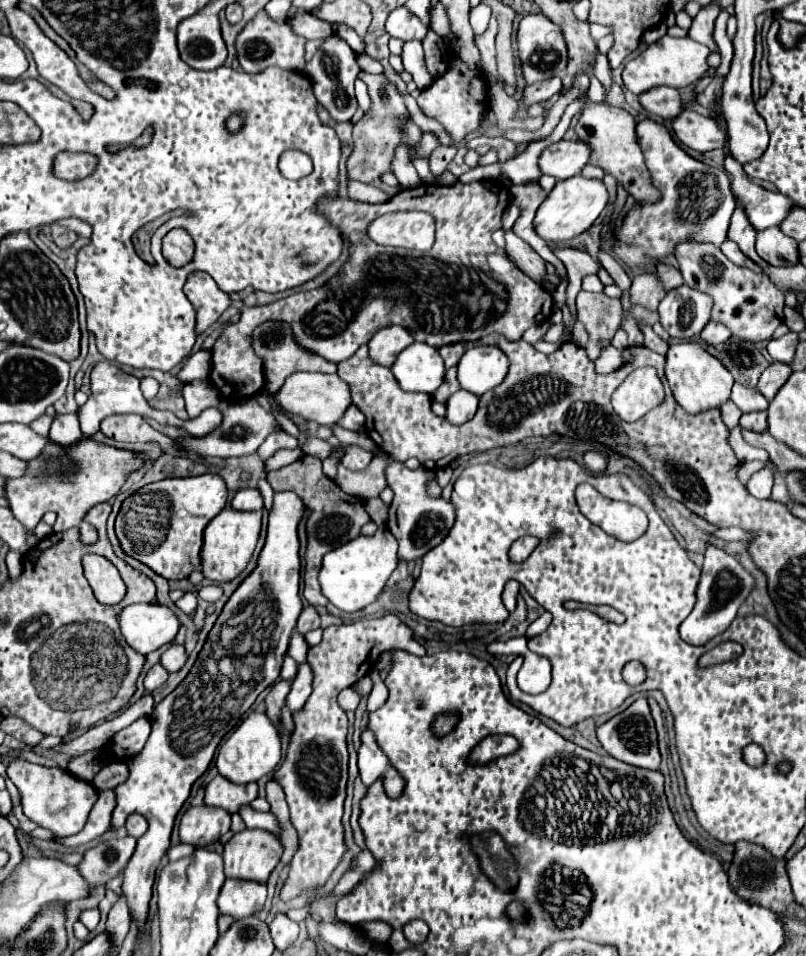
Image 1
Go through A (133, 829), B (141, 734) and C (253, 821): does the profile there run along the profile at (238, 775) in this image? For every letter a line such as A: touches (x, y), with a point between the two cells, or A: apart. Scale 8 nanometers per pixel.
A: apart
B: apart
C: apart

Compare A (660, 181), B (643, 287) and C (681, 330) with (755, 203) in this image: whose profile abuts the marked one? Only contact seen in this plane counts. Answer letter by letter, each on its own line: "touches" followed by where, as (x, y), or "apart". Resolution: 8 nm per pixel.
A: touches (730, 182)
B: apart
C: apart

